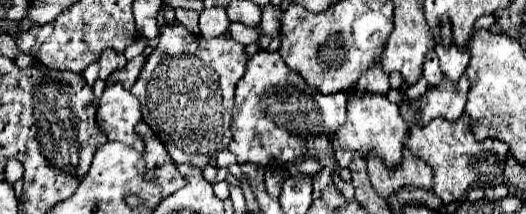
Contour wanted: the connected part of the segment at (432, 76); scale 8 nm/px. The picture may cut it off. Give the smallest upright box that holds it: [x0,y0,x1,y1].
[423,50,443,86]

